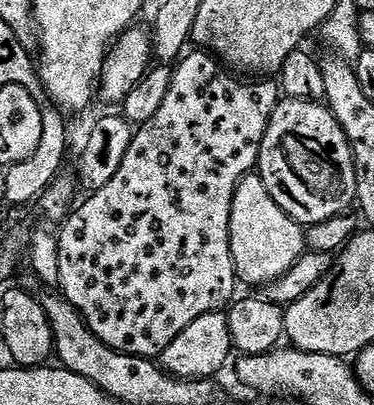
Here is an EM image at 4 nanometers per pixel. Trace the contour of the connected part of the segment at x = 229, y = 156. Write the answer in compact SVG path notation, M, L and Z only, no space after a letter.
M193 49L173 67L173 84L167 89L167 98L163 105L159 105L159 113L151 117L151 121L140 124L136 128L131 149L127 149L127 157L123 157L123 165L119 165L119 173L103 185L103 189L92 192L89 200L78 206L64 220L60 228L57 244L59 245L59 284L60 294L83 317L83 321L111 349L128 355L138 355L144 359L156 360L191 325L191 321L203 317L203 313L220 311L228 308L234 302L233 290L239 287L237 270L231 257L231 241L229 230L231 229L231 201L235 197L237 184L243 181L245 175L254 174L257 166L257 158L263 145L263 137L267 133L269 118L279 102L279 87L273 81L246 81L236 74L230 73L210 52L204 49Z

